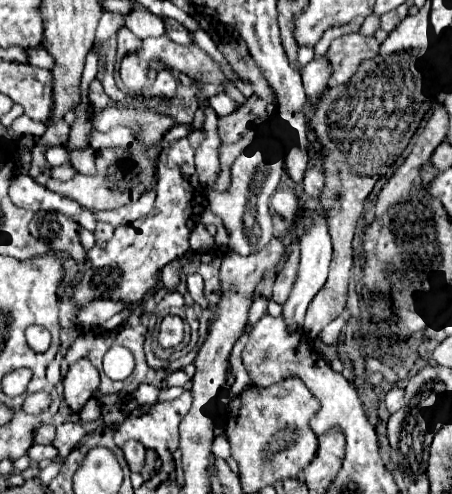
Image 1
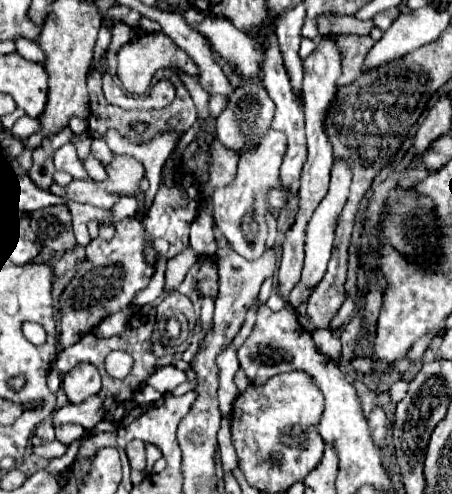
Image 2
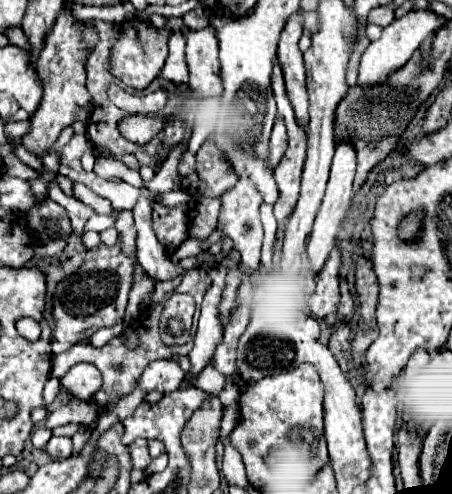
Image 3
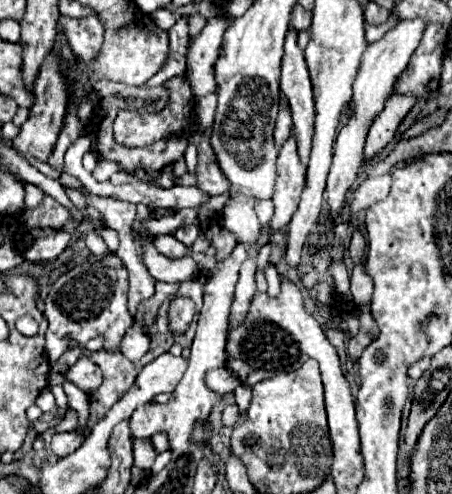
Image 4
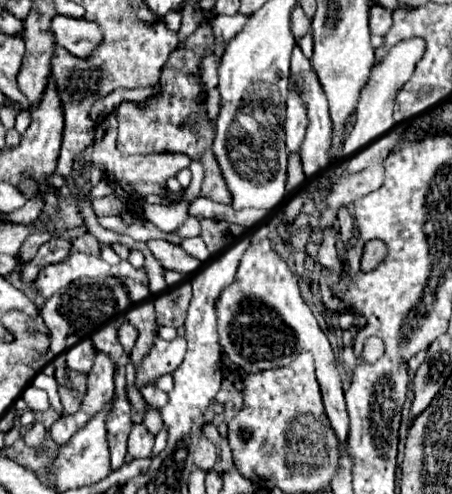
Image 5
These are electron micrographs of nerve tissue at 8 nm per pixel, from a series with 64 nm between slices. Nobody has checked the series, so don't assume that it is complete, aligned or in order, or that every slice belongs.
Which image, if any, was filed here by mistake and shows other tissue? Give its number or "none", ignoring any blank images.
none

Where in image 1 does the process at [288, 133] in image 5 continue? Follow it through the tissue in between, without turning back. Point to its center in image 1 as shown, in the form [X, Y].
[256, 174]

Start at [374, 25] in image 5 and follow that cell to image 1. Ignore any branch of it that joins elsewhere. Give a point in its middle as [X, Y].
[389, 21]

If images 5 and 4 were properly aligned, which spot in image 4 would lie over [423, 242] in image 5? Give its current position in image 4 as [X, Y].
[431, 251]

